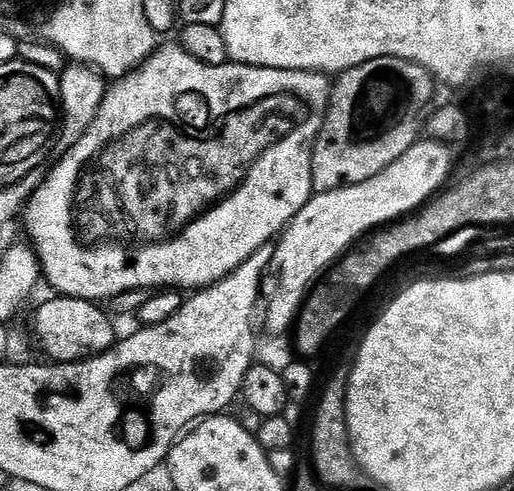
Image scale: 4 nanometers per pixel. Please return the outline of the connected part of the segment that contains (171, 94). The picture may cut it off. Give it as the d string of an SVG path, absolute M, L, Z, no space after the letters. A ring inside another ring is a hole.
M181 44L166 45L155 48L154 54L146 60L139 69L128 74L126 77L119 77L107 88L104 95L104 101L100 103L100 109L96 111L95 118L92 123L80 135L80 139L76 139L76 143L69 146L65 150L66 154L62 157L62 162L55 167L49 174L43 176L38 189L32 194L30 200L26 202L24 212L21 214L20 221L26 224L26 233L29 244L32 246L35 256L38 257L41 276L48 284L54 288L53 292L60 297L75 297L76 299L84 299L85 301L93 301L95 303L108 303L116 295L124 295L124 291L136 291L137 289L152 289L155 291L197 291L206 288L207 285L215 285L218 281L223 281L225 277L232 271L236 271L236 267L240 267L240 263L247 261L252 255L256 255L256 251L260 251L260 247L270 245L289 225L290 220L298 214L298 212L310 202L310 198L314 196L314 184L312 183L312 167L310 160L314 154L314 140L318 138L318 132L322 129L322 118L326 115L326 104L330 101L330 90L332 81L325 73L313 73L312 71L292 71L291 69L265 69L264 67L256 67L255 65L239 65L237 63L227 63L224 65L205 65L200 63L198 59L192 59L190 55L183 51ZM287 93L290 97L299 97L306 104L306 118L299 123L294 129L294 109L290 105L285 105L282 101L277 101L274 97L282 97ZM193 117L210 117L203 125L189 125L188 122ZM113 241L134 241L134 245L138 249L125 249L122 245L110 245Z

